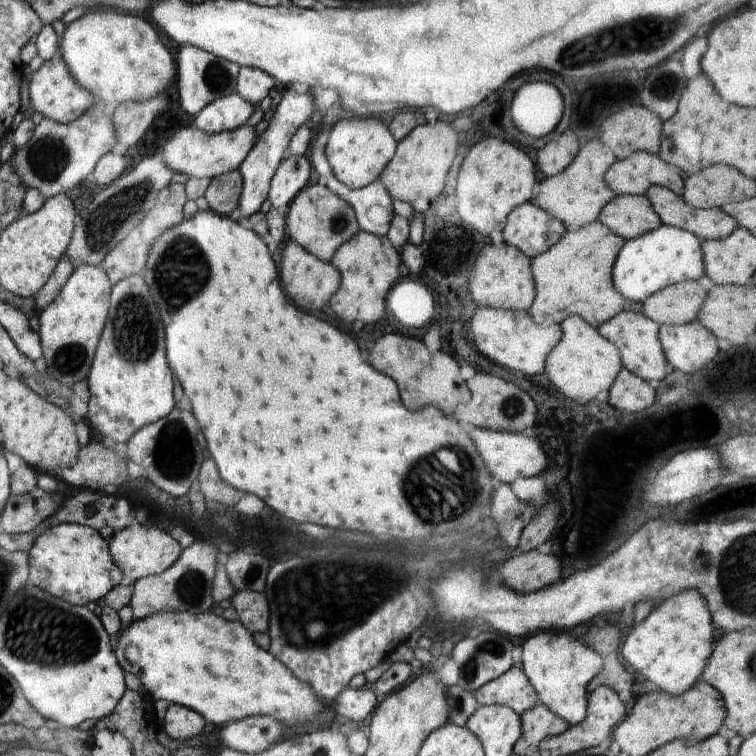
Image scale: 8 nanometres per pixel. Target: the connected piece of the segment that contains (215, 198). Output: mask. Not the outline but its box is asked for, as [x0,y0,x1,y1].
[204,169,244,217]

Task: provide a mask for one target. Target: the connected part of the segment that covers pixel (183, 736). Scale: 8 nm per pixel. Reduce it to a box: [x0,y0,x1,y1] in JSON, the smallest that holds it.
[164,704,206,740]

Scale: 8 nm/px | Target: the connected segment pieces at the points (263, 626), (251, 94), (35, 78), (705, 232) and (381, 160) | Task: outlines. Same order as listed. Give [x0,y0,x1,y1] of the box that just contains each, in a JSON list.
[[232,591,270,634],[236,67,278,107],[28,55,96,124],[646,186,739,240],[325,115,397,189]]

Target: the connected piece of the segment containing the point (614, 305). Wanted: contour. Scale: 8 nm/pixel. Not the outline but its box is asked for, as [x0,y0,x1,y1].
[527,220,627,328]

